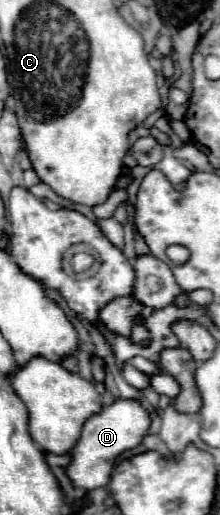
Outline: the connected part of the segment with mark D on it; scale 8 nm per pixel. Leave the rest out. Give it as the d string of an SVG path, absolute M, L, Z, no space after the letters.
M116 399L112 405L104 407L100 415L92 415L82 427L80 441L72 449L72 463L66 469L74 487L90 491L108 485L114 461L124 451L138 447L148 429L150 429L150 413L138 399Z

